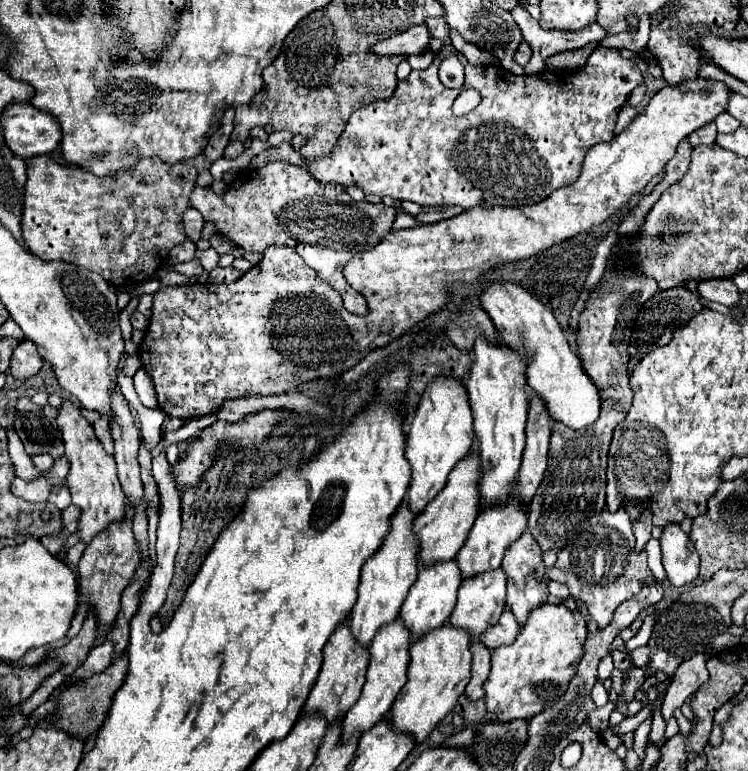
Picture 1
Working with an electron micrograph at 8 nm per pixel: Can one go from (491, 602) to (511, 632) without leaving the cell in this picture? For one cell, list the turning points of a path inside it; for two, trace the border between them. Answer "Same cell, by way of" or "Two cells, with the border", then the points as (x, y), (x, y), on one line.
Two cells, with the border (478, 638), (484, 632), (487, 632), (488, 628), (491, 627), (491, 625), (498, 623), (498, 620), (500, 619), (502, 612), (507, 607)

